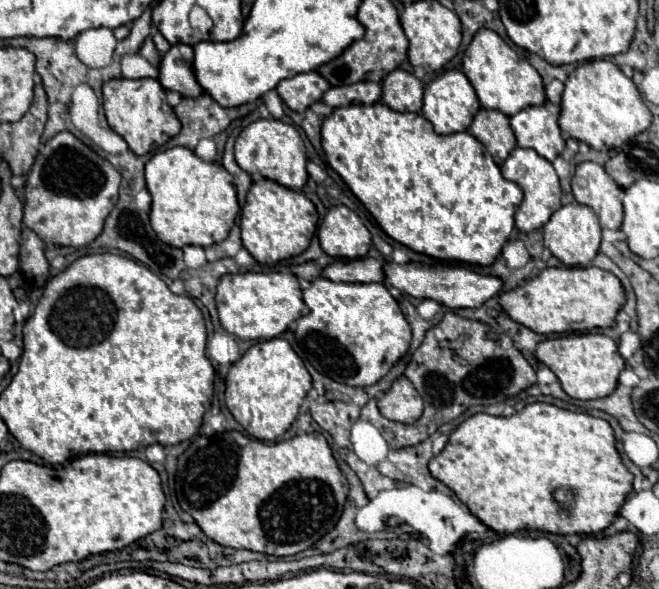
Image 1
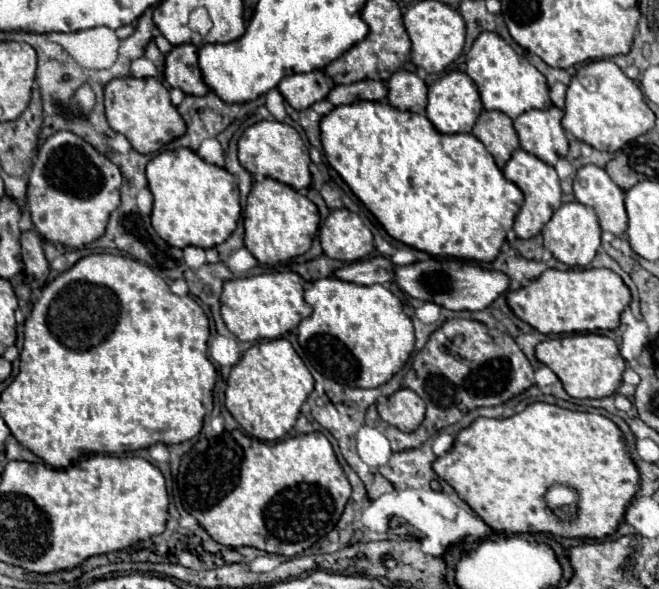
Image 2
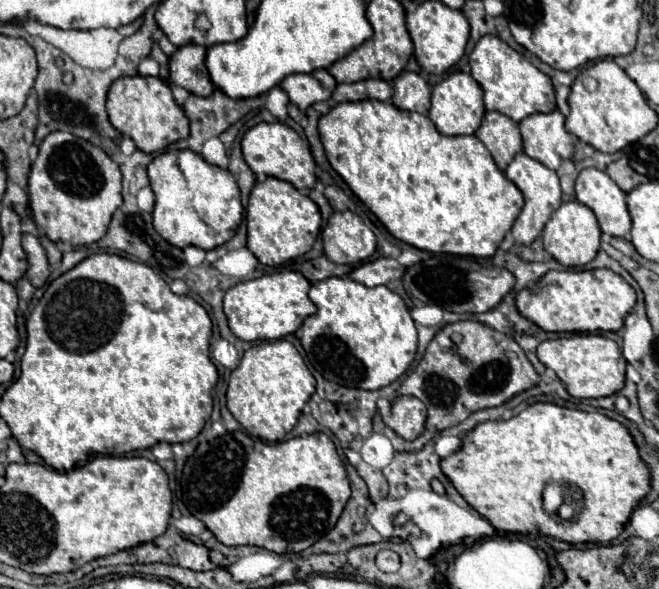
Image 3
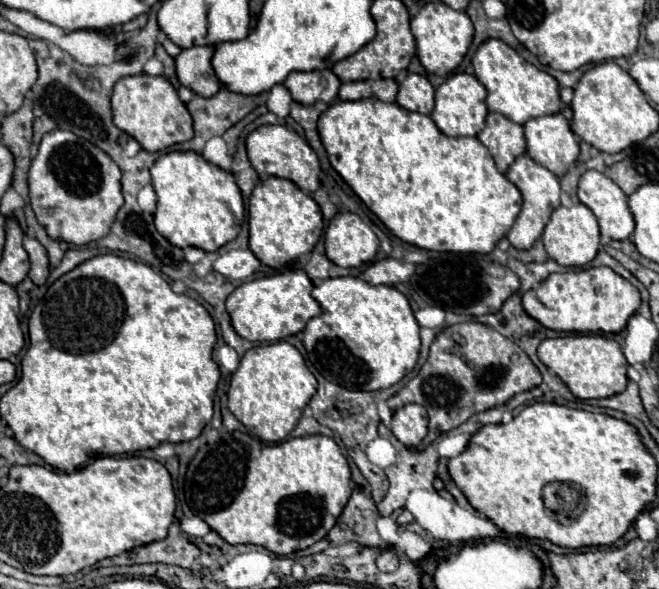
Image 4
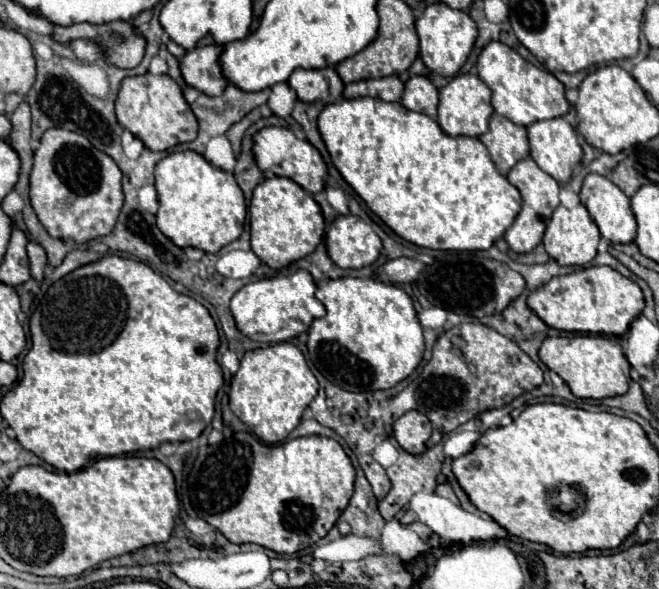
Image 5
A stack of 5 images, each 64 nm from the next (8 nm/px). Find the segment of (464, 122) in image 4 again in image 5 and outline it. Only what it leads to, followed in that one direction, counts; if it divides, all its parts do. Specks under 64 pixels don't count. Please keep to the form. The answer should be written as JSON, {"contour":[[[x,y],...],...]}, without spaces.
{"contour":[[[456,74],[442,90],[438,102],[438,124],[448,136],[482,136],[488,130],[488,118],[492,114],[490,88],[472,74]]]}

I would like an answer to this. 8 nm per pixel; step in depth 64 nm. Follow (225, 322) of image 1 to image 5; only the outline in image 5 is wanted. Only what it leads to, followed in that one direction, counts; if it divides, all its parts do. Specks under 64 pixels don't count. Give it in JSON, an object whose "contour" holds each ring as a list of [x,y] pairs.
{"contour":[[[296,270],[292,274],[280,274],[274,278],[262,278],[242,286],[230,302],[232,316],[238,330],[256,342],[286,342],[308,330],[314,318],[322,318],[326,308],[314,296],[316,282],[306,270]]]}

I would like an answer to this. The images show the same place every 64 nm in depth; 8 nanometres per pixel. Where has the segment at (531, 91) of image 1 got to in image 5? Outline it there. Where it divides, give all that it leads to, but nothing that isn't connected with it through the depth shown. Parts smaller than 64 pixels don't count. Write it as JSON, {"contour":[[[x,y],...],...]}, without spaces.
{"contour":[[[500,42],[486,44],[476,60],[480,80],[492,90],[492,108],[494,112],[506,116],[514,124],[528,126],[536,120],[548,120],[564,116],[570,104],[564,98],[564,86],[550,72],[536,68],[526,62],[520,54]]]}

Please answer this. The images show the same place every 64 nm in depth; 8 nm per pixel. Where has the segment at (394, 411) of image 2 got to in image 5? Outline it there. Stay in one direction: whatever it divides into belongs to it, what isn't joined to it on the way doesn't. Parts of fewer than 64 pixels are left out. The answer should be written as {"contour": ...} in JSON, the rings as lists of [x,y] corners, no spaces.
{"contour":[[[408,410],[394,422],[392,436],[406,452],[424,452],[424,444],[432,434],[430,420],[418,410]]]}

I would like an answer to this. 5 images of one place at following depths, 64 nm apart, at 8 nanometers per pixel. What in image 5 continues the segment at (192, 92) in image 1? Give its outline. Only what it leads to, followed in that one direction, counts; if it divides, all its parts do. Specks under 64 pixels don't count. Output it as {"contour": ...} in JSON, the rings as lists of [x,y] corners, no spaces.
{"contour":[[[198,46],[188,50],[180,58],[180,72],[188,86],[200,90],[206,96],[220,96],[228,86],[218,66],[222,46]]]}

